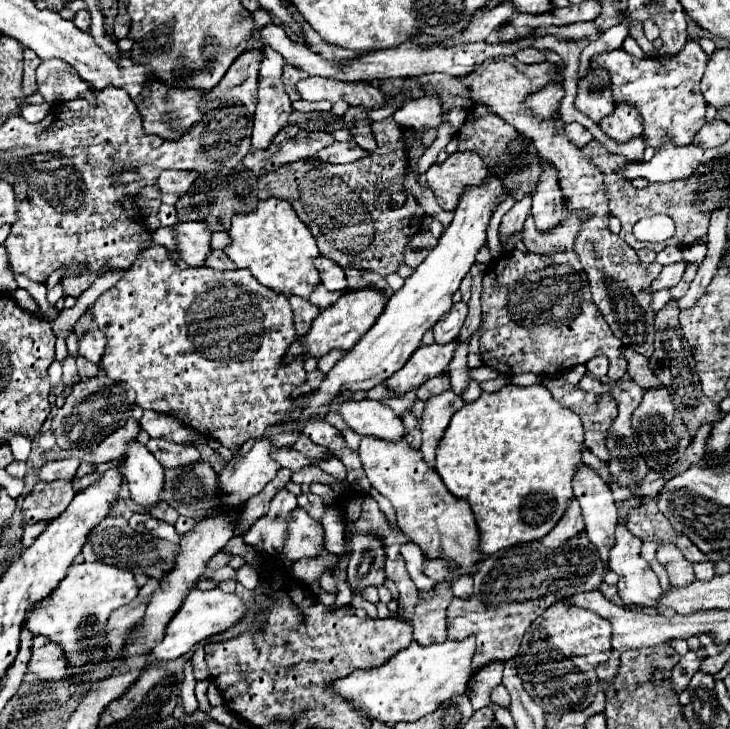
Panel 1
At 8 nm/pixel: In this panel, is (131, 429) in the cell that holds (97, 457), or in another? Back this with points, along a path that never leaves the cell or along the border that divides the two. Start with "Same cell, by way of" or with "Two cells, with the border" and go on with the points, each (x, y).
Same cell, by way of (109, 452)

